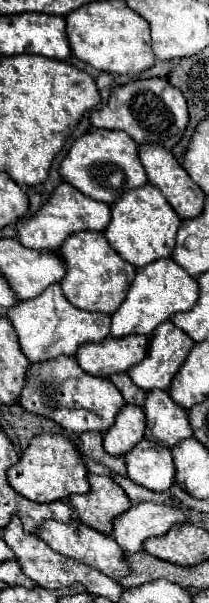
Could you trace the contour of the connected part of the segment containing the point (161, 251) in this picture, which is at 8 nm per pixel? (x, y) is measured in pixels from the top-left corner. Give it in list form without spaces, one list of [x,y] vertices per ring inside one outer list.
[[[146,184],[142,188],[130,190],[122,194],[110,208],[112,208],[112,220],[104,236],[108,238],[110,246],[122,258],[126,258],[126,262],[134,264],[136,268],[142,268],[154,260],[172,256],[176,244],[176,232],[182,220],[178,218],[178,214],[172,210],[164,194],[156,186]]]

